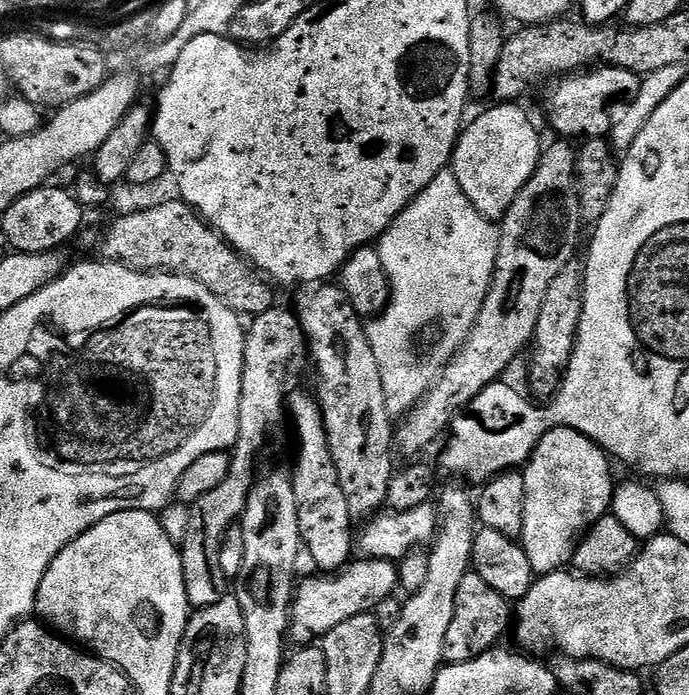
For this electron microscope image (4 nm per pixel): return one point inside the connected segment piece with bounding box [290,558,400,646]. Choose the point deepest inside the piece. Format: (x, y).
(320, 604)

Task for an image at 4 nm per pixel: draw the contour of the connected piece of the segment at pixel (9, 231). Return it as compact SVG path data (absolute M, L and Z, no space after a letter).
M41 186L28 192L18 202L14 202L2 213L2 231L6 234L9 245L17 252L42 254L63 249L67 240L76 236L80 223L84 220L85 209L71 191L64 188Z

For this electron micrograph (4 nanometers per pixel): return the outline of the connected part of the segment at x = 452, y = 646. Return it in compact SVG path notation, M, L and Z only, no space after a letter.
M469 570L458 582L458 595L454 598L454 619L446 630L444 643L444 664L461 664L470 662L491 648L497 647L504 636L504 631L510 628L510 602L498 594L478 574Z

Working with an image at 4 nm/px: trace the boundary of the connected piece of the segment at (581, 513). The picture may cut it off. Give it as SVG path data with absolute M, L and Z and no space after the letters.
M552 426L542 442L532 451L532 458L522 471L526 482L526 514L524 515L524 535L522 543L526 558L530 558L533 573L559 572L567 569L584 538L584 533L603 516L609 515L612 507L612 468L610 457L599 444L578 430L563 426Z

